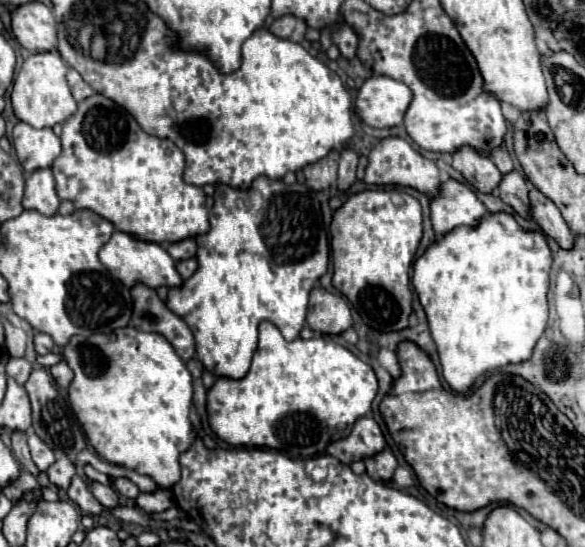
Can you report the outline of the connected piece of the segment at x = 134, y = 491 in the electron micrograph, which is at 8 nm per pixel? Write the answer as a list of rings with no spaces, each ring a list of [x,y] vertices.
[[[112,479],[112,485],[114,485],[114,489],[120,493],[120,495],[124,495],[124,497],[130,497],[130,499],[134,499],[134,497],[138,497],[138,487],[130,481],[130,479]]]

